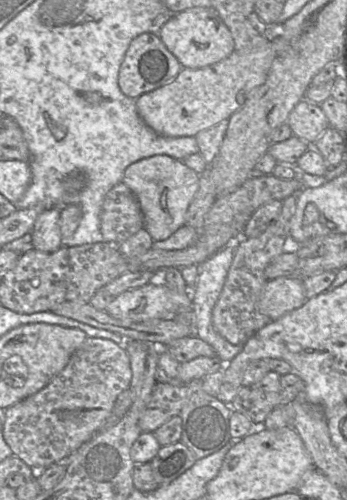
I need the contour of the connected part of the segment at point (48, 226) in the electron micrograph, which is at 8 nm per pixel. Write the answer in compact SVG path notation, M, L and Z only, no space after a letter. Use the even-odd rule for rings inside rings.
M51 208L42 212L31 230L33 249L53 253L62 246L59 218L61 208Z

